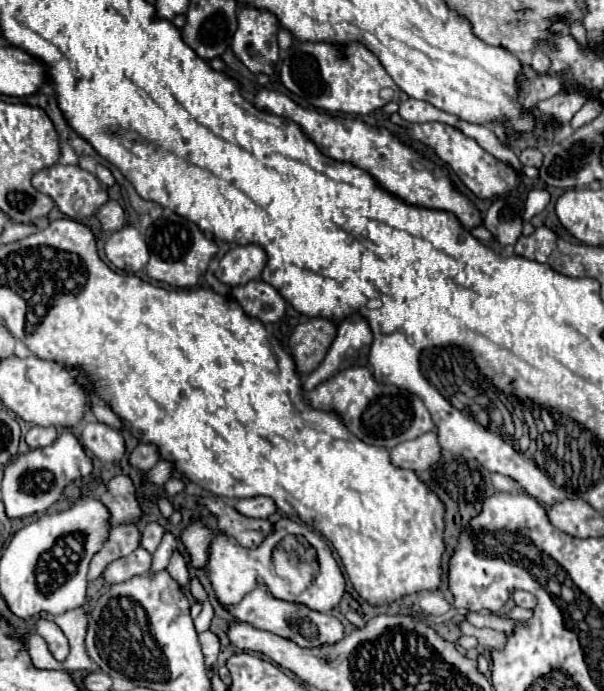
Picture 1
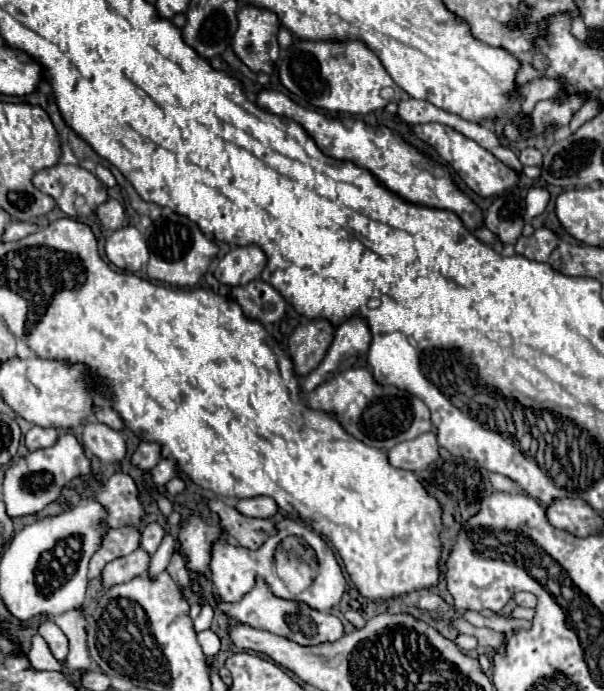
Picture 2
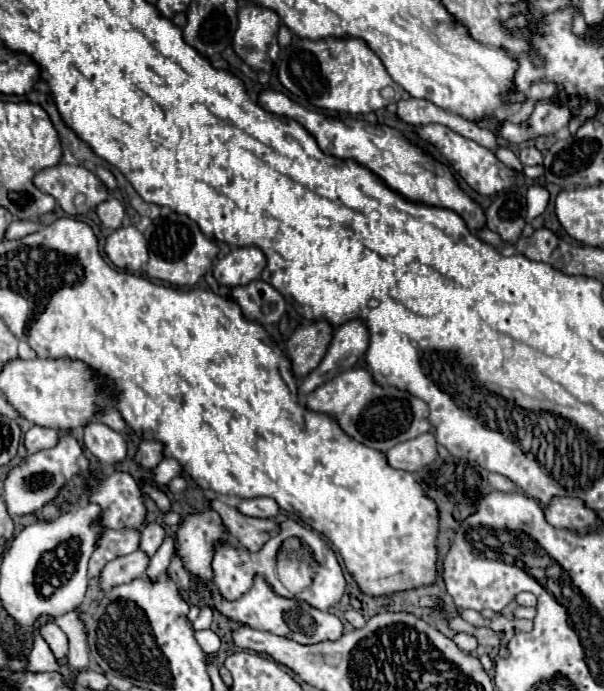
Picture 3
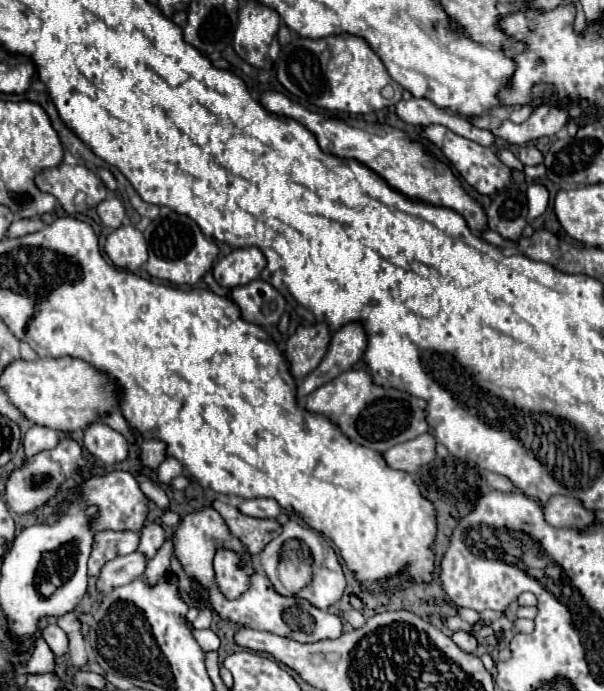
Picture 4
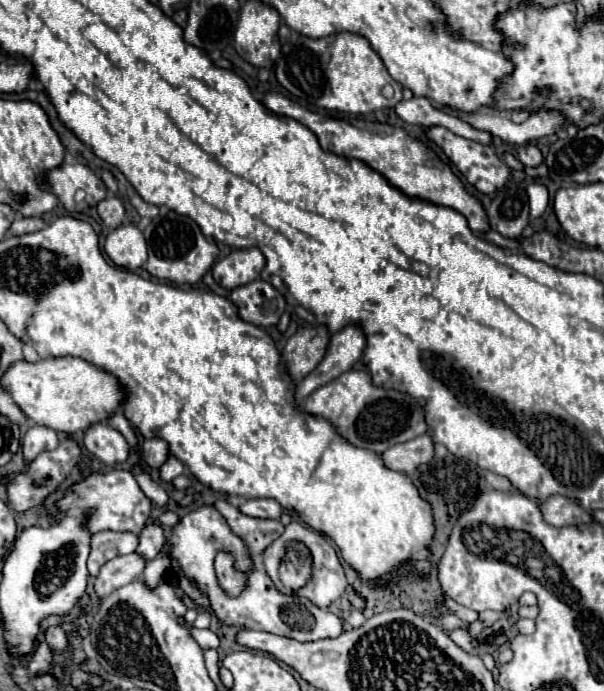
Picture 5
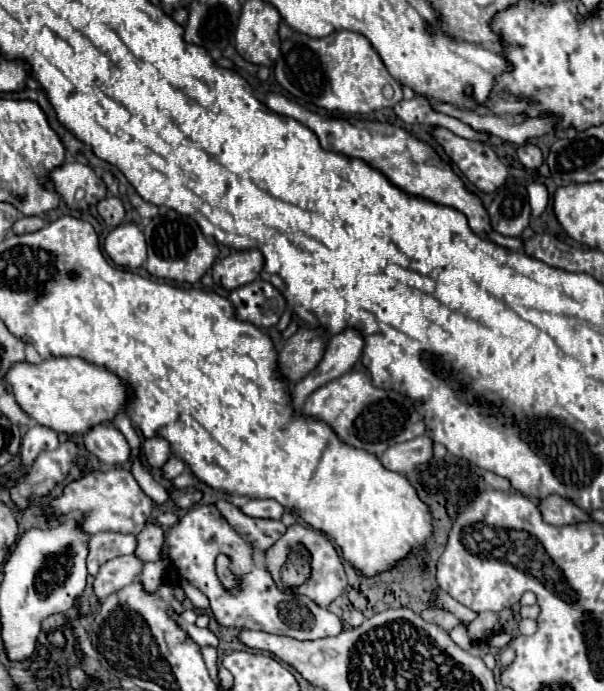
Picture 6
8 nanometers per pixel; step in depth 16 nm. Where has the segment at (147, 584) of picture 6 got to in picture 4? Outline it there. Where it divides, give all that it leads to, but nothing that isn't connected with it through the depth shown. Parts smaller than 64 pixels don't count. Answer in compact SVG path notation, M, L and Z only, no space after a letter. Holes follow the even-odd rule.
M166 540L166 544L160 548L160 552L156 554L156 558L152 558L148 564L146 564L146 570L144 570L144 580L154 586L158 584L160 576L164 576L166 568L170 566L170 558L172 558L172 542Z

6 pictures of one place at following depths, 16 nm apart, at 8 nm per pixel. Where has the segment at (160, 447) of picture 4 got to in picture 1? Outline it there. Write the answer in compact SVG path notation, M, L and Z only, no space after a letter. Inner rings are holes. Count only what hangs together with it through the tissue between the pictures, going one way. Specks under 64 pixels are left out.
M146 442L138 444L130 456L130 464L138 470L150 470L156 466L158 460L160 460L160 454L158 454L156 444L146 444Z

